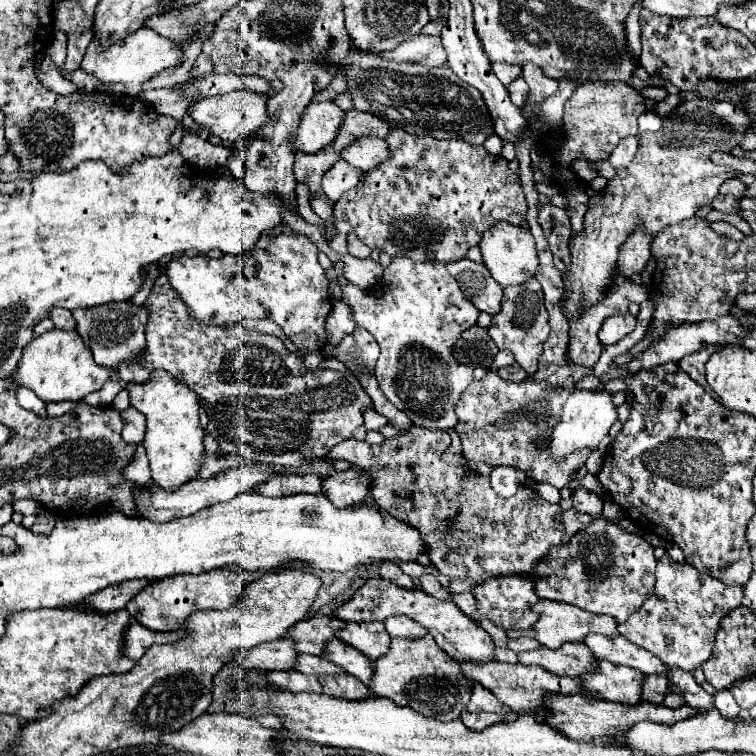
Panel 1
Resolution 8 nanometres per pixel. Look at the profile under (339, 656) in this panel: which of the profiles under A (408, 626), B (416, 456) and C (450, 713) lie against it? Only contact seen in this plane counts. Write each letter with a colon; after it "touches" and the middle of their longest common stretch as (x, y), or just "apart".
A: apart
B: apart
C: touches (372, 673)

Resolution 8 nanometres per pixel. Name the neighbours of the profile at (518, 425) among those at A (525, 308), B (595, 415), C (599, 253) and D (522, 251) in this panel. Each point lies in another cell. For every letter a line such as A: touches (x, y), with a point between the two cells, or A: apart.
A: touches (548, 323)
B: touches (553, 431)
C: touches (564, 298)
D: touches (535, 250)

